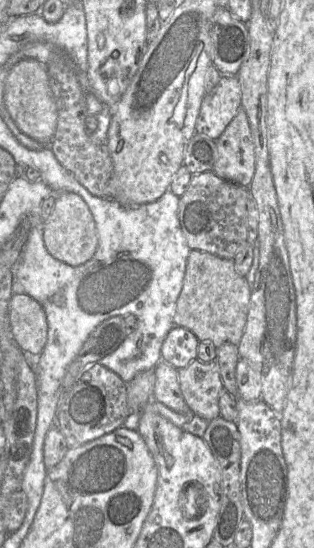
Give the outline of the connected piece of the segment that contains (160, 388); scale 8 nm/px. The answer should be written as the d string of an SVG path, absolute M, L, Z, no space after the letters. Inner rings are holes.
M161 360L153 371L156 378L153 399L176 412L189 411L181 391L178 370Z

